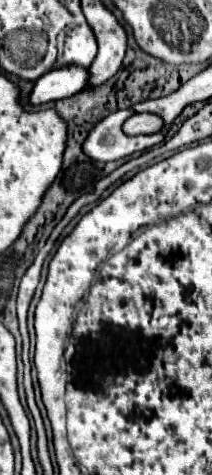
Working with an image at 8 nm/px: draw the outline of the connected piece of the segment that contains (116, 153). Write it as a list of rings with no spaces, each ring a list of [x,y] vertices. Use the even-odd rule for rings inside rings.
[[[117,110],[97,122],[95,128],[87,134],[87,140],[83,142],[85,156],[97,162],[111,162],[131,156],[133,152],[145,152],[151,146],[163,142],[165,136],[161,132],[149,136],[125,136],[121,130],[125,120],[127,110]]]

